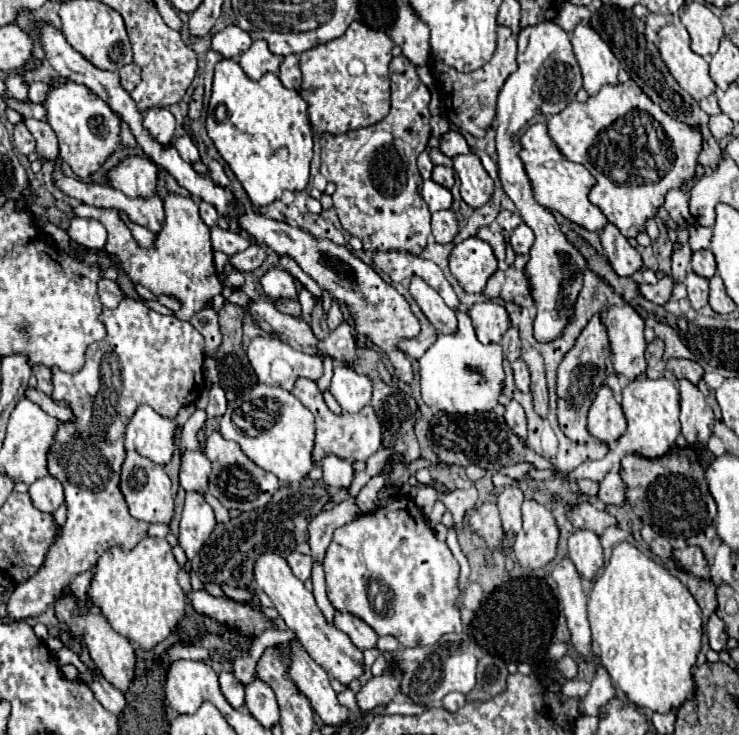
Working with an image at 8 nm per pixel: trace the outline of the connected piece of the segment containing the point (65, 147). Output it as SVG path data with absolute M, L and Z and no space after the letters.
M52 83L44 99L46 121L54 129L60 141L60 159L66 161L72 171L86 179L90 173L98 171L104 159L120 147L120 121L114 111L96 93L80 83Z

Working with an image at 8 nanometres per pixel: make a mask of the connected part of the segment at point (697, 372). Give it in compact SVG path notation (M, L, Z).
M668 359L668 367L670 367L670 371L674 373L676 379L686 377L694 385L702 379L702 373L704 373L702 367L696 361L690 361L690 359Z

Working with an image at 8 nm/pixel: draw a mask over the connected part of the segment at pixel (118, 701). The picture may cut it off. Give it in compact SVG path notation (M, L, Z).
M94 677L94 681L90 683L90 689L94 691L94 695L102 703L102 707L108 709L110 713L120 715L120 711L124 711L124 707L126 707L124 693L118 691L116 687L112 687L104 677Z

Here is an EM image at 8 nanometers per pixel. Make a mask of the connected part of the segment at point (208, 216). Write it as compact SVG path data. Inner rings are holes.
M200 203L200 215L202 215L202 221L208 225L208 227L216 227L216 223L218 223L218 213L216 213L216 209L212 207L212 205L208 205L208 203Z

